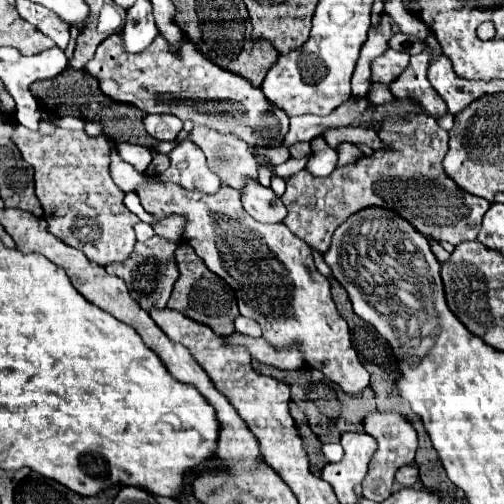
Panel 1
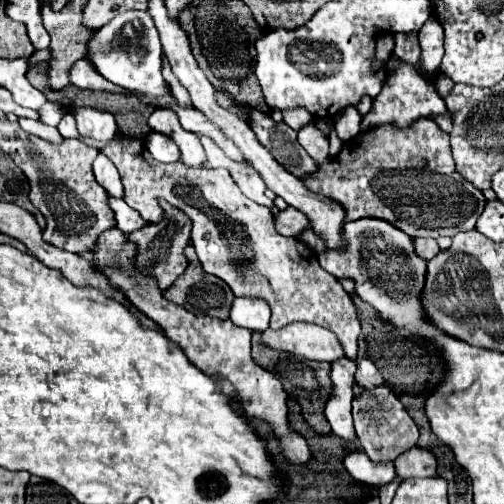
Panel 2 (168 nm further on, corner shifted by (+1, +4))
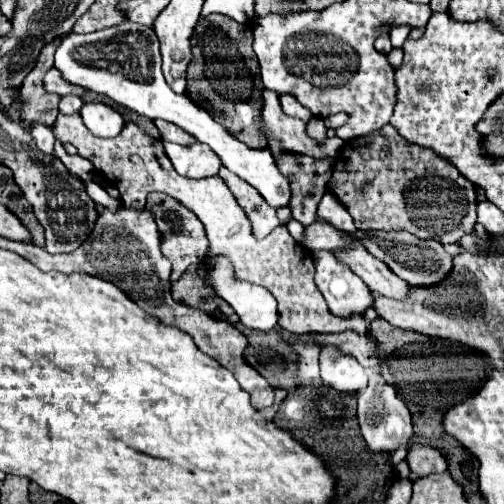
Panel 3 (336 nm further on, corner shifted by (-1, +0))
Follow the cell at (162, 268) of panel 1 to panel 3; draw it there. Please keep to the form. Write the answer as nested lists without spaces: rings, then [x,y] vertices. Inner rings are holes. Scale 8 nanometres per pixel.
[[[164,193],[148,195],[148,211],[152,211],[158,231],[160,231],[160,251],[172,263],[170,279],[174,283],[180,279],[180,275],[186,271],[186,267],[190,263],[202,263],[206,259],[208,241],[206,241],[204,225],[200,223],[200,219],[196,219],[196,215],[192,215],[192,211],[188,211],[176,199],[172,199]]]

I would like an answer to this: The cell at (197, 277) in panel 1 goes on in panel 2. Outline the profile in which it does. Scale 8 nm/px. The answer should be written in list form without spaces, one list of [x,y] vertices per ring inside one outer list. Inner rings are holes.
[[[192,245],[186,247],[186,257],[188,269],[176,279],[176,283],[170,289],[164,291],[166,299],[186,307],[188,311],[194,311],[196,315],[202,313],[226,319],[230,315],[234,293],[222,279],[204,273]]]

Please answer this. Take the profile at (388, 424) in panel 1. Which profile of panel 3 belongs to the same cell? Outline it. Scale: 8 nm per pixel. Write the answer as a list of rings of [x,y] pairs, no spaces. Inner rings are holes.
[[[380,375],[372,377],[368,387],[358,395],[358,407],[356,407],[356,419],[360,425],[360,433],[374,453],[392,453],[396,447],[408,445],[414,437],[412,427],[412,415],[406,407],[406,403],[396,395],[394,387],[390,387]]]

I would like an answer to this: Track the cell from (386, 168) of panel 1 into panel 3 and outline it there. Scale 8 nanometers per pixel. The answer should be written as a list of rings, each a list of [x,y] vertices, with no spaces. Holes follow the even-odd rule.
[[[392,125],[346,141],[334,159],[332,171],[328,191],[348,209],[358,229],[408,231],[420,239],[438,239],[442,245],[456,243],[456,239],[474,231],[478,205],[476,185],[460,175],[452,163],[440,159],[440,155],[408,143]],[[456,205],[464,205],[464,221],[432,221],[432,217],[446,217]]]

